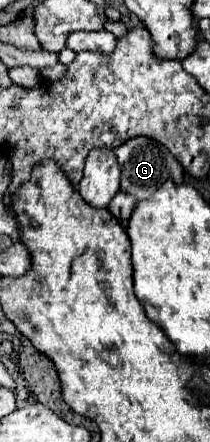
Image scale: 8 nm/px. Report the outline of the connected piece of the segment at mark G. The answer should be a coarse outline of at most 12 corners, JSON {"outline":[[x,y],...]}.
{"outline":[[133,137],[113,149],[121,191],[151,199],[181,163],[157,141]]}

